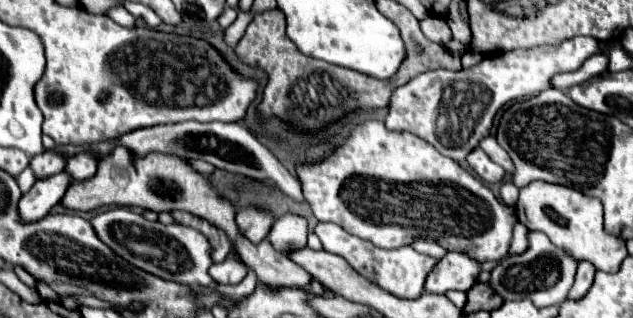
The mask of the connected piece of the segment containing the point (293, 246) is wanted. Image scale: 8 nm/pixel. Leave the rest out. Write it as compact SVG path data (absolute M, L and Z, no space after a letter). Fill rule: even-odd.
M286 213L278 221L274 221L274 225L268 233L268 241L272 243L272 247L276 251L292 253L292 251L306 247L306 235L308 235L306 219Z

